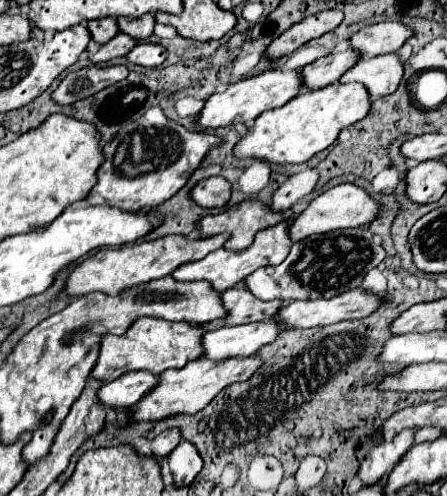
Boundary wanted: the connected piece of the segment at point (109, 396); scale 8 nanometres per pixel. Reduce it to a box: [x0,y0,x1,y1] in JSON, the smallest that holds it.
[98,372,156,408]

